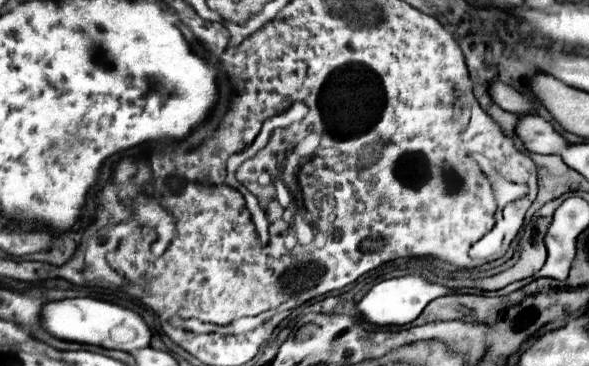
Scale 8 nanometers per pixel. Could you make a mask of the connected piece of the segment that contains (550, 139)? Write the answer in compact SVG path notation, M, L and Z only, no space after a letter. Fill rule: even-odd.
M527 114L527 118L519 118L515 132L529 152L561 154L563 146L567 146L567 140L561 134L557 134L553 126L537 114Z

